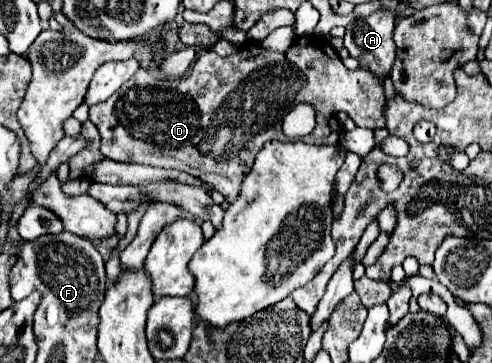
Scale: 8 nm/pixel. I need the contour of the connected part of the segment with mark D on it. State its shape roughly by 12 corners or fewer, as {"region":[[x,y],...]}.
{"region":[[329,40],[145,68],[89,108],[105,158],[187,172],[233,202],[283,116],[386,126],[381,80]]}

